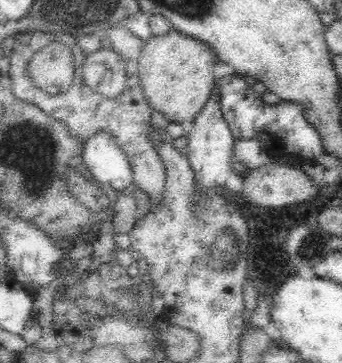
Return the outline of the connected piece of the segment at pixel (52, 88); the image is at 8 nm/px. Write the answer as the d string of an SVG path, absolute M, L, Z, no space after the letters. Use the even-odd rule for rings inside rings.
M61 42L42 47L29 62L29 78L45 94L58 96L65 93L74 81L71 50Z

